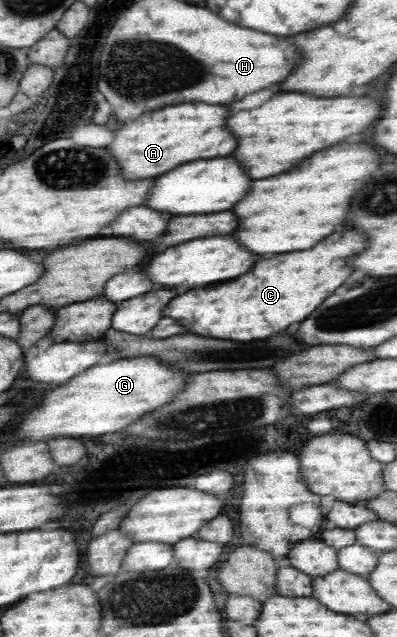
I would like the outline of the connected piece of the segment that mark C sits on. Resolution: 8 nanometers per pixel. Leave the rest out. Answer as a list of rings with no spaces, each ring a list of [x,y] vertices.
[[[345,230],[343,238],[339,232],[335,232],[331,238],[327,238],[327,242],[313,246],[309,252],[303,250],[277,254],[275,258],[259,260],[259,266],[255,266],[251,274],[243,274],[243,278],[175,296],[163,310],[163,316],[171,316],[187,332],[199,336],[203,334],[207,338],[229,338],[239,342],[267,338],[285,330],[293,322],[305,320],[315,308],[319,308],[321,302],[349,278],[351,268],[343,260],[361,252],[363,246],[365,236],[359,232]]]

